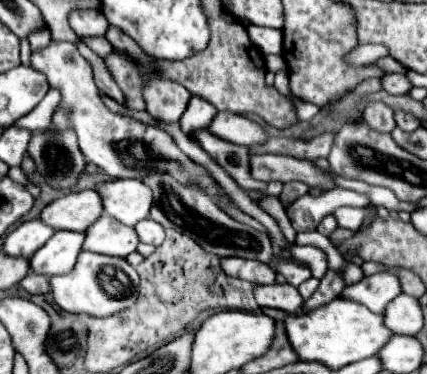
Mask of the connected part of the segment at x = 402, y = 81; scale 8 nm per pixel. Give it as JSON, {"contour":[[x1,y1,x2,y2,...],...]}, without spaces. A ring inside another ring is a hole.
{"contour":[[383,74,381,86,389,94,407,94,411,90,411,84,409,84,405,74]]}

